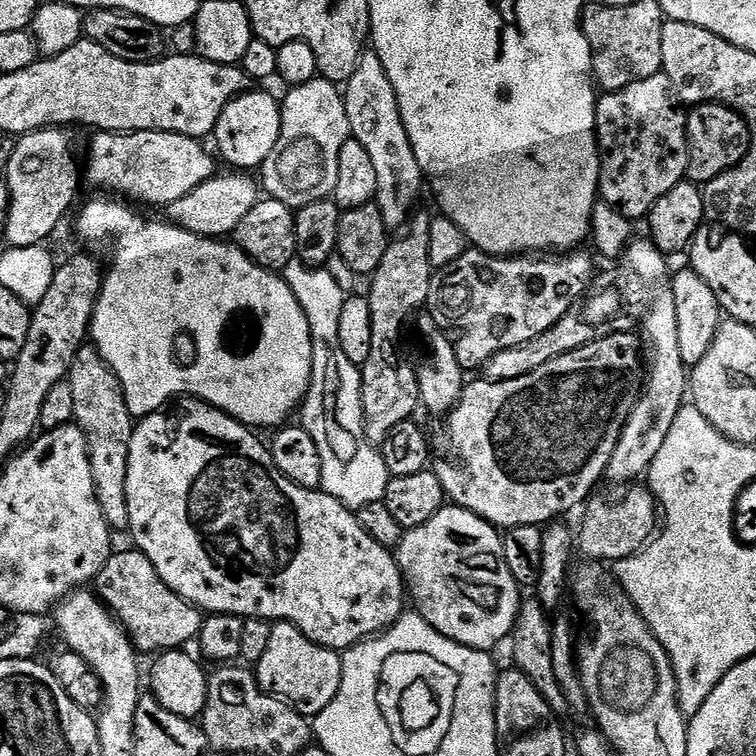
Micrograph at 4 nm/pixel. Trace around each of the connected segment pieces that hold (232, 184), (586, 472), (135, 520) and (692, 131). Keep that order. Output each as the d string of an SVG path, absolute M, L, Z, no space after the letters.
M220 170L202 182L202 186L194 186L186 198L178 198L178 202L167 205L166 216L177 228L185 228L199 236L228 238L235 233L238 222L254 210L261 198L262 188L255 175L244 170Z
M635 331L612 332L608 336L598 338L578 350L570 350L550 362L546 366L538 366L538 370L530 370L530 374L522 374L522 378L510 378L502 382L494 382L477 378L476 381L465 383L464 392L460 395L460 400L447 413L448 420L448 440L452 443L452 452L456 455L456 460L460 463L460 468L452 460L440 460L434 464L436 477L442 482L444 495L455 507L470 510L474 515L482 517L486 523L492 525L497 530L513 528L514 526L526 526L534 524L537 526L547 525L557 518L563 517L563 512L568 512L571 508L579 509L581 505L589 499L593 493L592 487L607 473L610 454L614 454L614 446L618 446L620 432L624 429L624 420L628 416L628 411L642 388L642 373L646 364L642 359L642 340Z
M180 398L171 406L159 412L151 412L133 427L130 438L130 458L126 470L126 506L128 507L127 531L132 532L135 547L158 570L158 578L174 590L184 600L189 600L205 614L234 615L243 618L255 618L269 622L296 624L306 638L327 648L347 650L361 640L367 640L389 628L406 611L406 589L400 568L396 565L395 555L382 547L366 530L362 530L357 513L333 496L327 496L322 490L303 488L278 470L269 445L264 444L247 424L242 424L232 416L226 415L220 408L195 398Z
M698 104L687 113L688 117L688 175L693 184L709 184L714 177L730 170L742 158L746 158L748 147L754 143L748 124L739 112L727 104Z

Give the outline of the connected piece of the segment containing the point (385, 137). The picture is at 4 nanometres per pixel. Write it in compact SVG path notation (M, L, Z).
M368 50L361 55L354 74L343 85L342 91L346 118L350 118L351 139L366 146L374 162L374 171L378 174L378 190L374 203L380 209L384 225L389 230L400 227L403 229L417 207L415 204L420 196L420 184L422 188L422 173L418 158L414 158L402 114L398 110L394 86L390 86L390 78L386 78L386 70L375 52Z

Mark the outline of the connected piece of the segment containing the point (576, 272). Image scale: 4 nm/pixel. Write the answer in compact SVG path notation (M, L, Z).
M469 250L462 254L462 258L450 262L450 266L437 268L433 271L426 311L428 310L429 314L432 315L429 316L431 323L439 326L450 338L450 342L454 346L454 354L458 354L458 362L461 366L466 370L472 370L472 368L481 369L485 361L493 357L498 350L504 350L510 346L518 346L522 342L530 342L556 325L558 318L562 318L562 314L566 314L566 310L570 310L570 306L574 306L574 302L588 291L594 279L594 271L592 272L593 257L589 256L584 253L584 250L573 250L563 254L517 254L514 256L491 256L485 252Z

